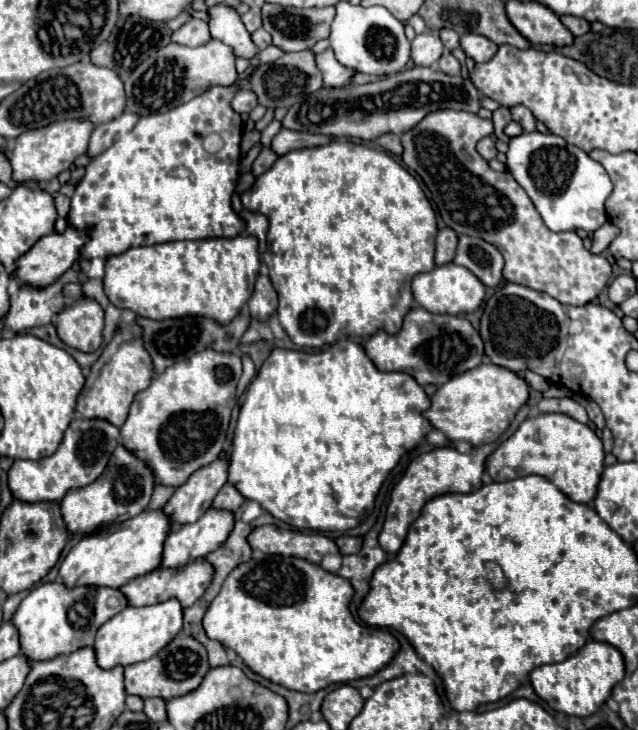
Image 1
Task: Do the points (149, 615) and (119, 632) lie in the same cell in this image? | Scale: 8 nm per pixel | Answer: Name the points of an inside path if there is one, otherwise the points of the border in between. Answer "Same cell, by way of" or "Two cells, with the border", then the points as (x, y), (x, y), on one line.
Same cell, by way of (142, 629)

